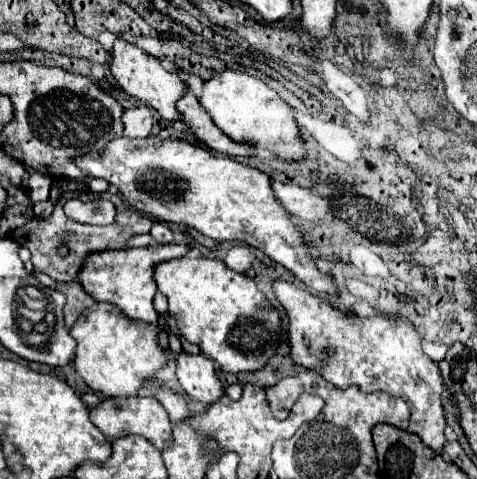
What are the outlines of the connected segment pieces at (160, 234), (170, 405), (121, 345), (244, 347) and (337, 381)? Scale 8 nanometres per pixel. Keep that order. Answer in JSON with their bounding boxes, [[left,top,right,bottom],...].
[[150,221,174,245],[154,385,190,423],[70,303,168,397],[154,257,282,375],[274,281,446,451]]

